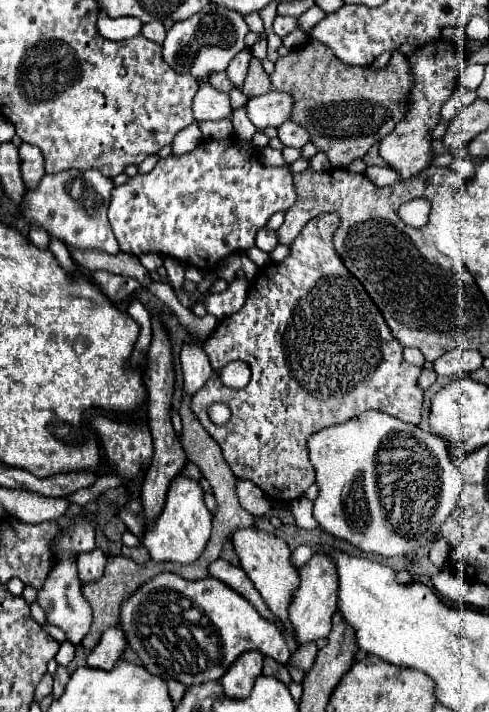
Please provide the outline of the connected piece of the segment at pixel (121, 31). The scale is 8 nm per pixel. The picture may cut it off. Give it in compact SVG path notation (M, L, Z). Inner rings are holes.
M104 10L98 14L98 30L108 40L126 40L142 30L142 22L132 16L120 16L120 18L108 18Z

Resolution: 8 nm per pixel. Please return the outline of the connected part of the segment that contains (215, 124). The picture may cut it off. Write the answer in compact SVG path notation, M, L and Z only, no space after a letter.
M230 119L201 122L200 130L202 130L205 140L222 140L233 134L233 126Z

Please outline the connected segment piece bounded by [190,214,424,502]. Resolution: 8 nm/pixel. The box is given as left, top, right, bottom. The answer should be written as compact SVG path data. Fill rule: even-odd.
M320 214L318 218L312 218L292 242L290 256L284 262L268 264L252 280L246 304L236 314L222 318L204 342L204 352L208 354L214 374L192 396L190 404L200 424L218 442L234 478L254 482L268 498L278 502L298 500L314 482L316 472L308 458L306 442L318 430L346 422L368 410L380 410L408 424L420 424L424 394L416 386L416 380L422 368L408 364L402 358L404 346L392 336L364 286L344 266L332 244L338 222L338 214ZM288 306L294 308L288 320L280 324L280 310L288 310ZM232 360L246 362L252 372L250 382L242 390L222 384L218 376ZM214 402L224 402L232 410L232 416L224 426L214 426L206 414L206 408Z

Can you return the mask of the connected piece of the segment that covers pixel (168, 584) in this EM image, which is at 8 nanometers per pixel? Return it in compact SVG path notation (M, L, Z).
M170 572L158 574L122 604L120 628L124 628L130 648L140 656L148 672L164 680L176 678L186 688L206 680L220 680L228 666L250 650L272 656L280 664L290 660L280 628L262 618L246 598L212 576L188 582Z

